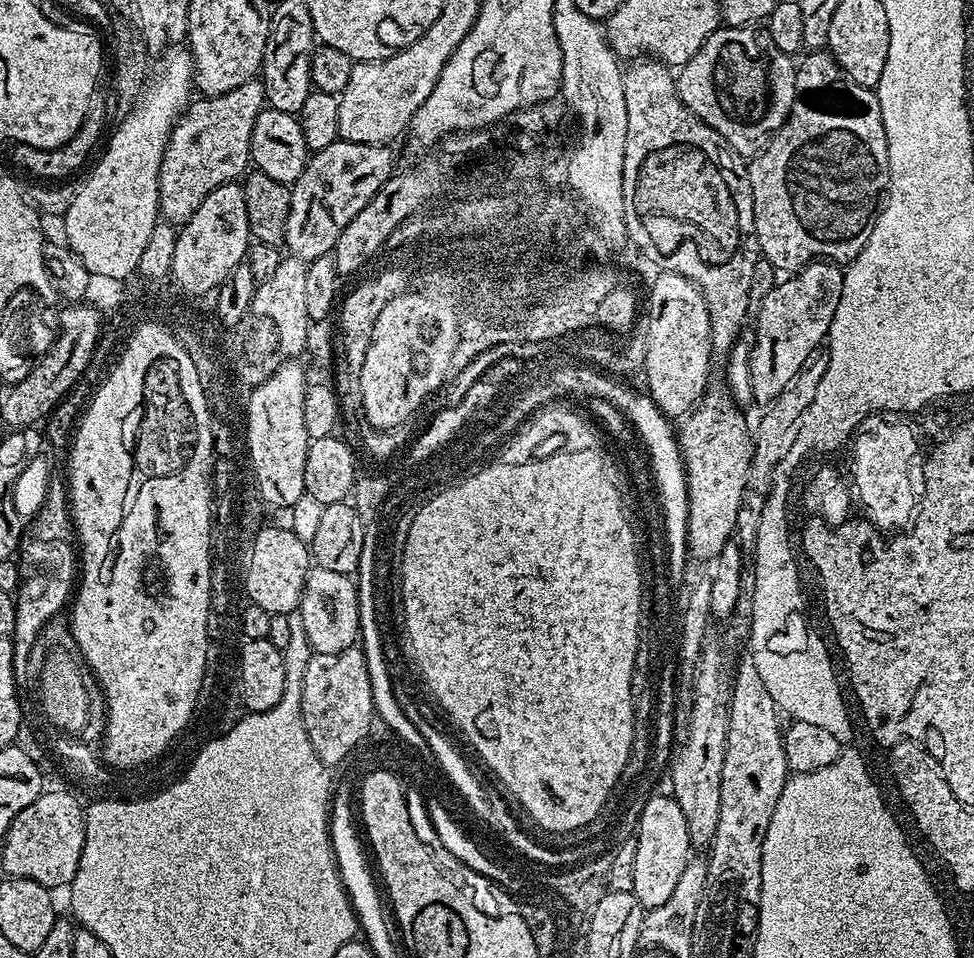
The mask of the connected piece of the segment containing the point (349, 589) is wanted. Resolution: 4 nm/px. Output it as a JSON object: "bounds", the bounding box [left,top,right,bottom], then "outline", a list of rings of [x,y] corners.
{"bounds":[298,567,360,654],"outline":[[[309,567],[298,610],[313,653],[338,654],[357,643],[360,636],[360,594],[357,581],[352,576]]]}

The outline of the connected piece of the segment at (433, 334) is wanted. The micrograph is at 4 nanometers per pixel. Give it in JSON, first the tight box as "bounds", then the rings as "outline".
{"bounds":[359,290,459,430],"outline":[[[405,290],[385,299],[382,314],[378,314],[378,322],[374,322],[374,338],[370,338],[366,362],[362,362],[362,370],[359,372],[362,416],[367,423],[375,428],[396,430],[399,424],[406,423],[420,407],[425,407],[432,393],[448,380],[453,371],[451,359],[459,338],[459,320],[452,306],[421,290]]]}

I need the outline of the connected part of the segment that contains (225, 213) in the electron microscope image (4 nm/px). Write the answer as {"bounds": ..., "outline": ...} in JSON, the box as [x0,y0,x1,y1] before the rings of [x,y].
{"bounds":[170,183,250,296],"outline":[[[239,183],[223,184],[218,186],[194,210],[194,214],[177,231],[178,246],[174,246],[174,266],[170,273],[171,279],[176,279],[176,284],[184,292],[189,292],[192,296],[204,296],[215,293],[224,279],[234,270],[234,266],[245,263],[248,255],[250,243],[250,233],[248,231],[248,215],[246,214],[246,198],[243,187]]]}

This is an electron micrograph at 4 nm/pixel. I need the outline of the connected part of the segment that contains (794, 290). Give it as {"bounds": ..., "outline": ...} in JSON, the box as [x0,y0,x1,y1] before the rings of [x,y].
{"bounds":[748,260,844,406],"outline":[[[817,260],[807,264],[799,272],[781,279],[762,298],[759,308],[755,309],[756,337],[751,337],[748,354],[750,356],[750,386],[752,399],[760,406],[767,406],[782,390],[786,390],[786,382],[802,370],[802,362],[810,355],[810,350],[821,347],[825,343],[830,326],[834,322],[834,310],[838,310],[838,298],[842,298],[844,285],[844,268],[827,260]]]}

